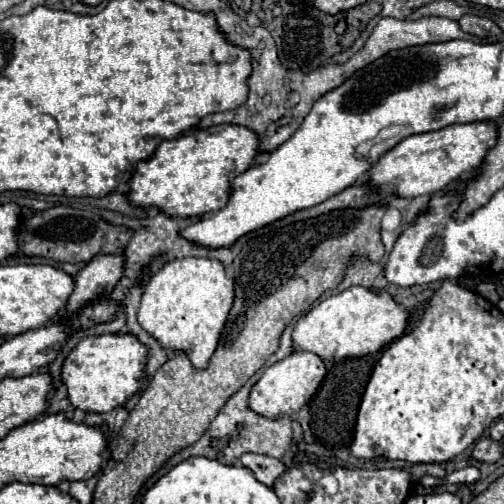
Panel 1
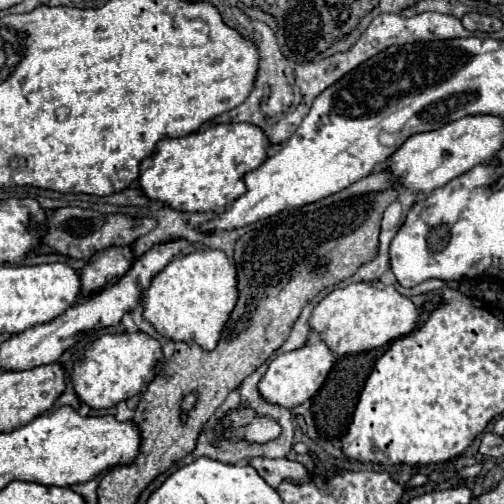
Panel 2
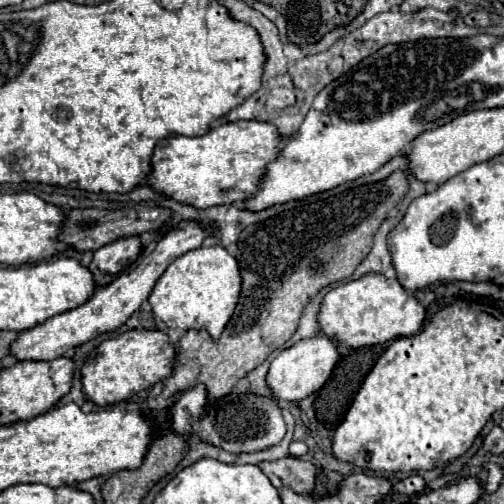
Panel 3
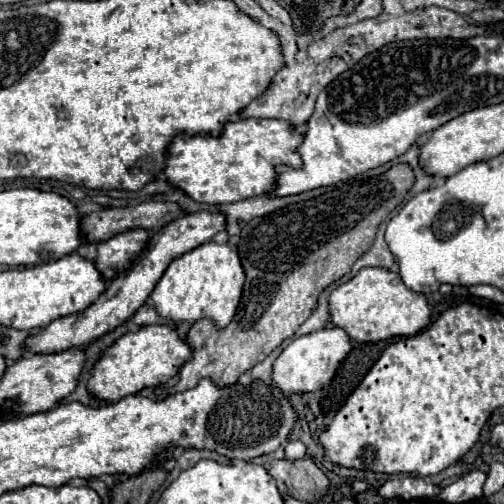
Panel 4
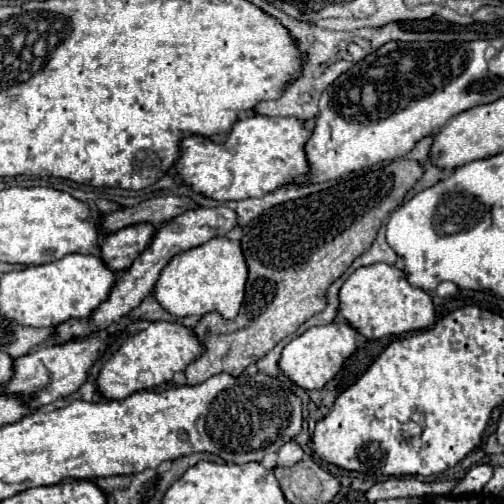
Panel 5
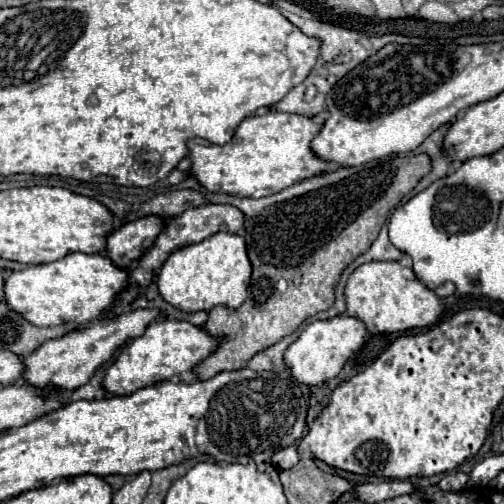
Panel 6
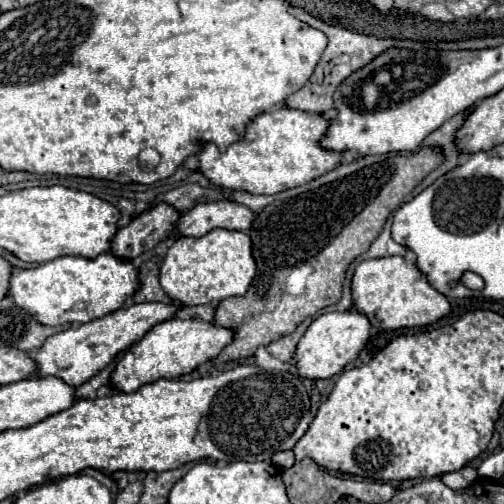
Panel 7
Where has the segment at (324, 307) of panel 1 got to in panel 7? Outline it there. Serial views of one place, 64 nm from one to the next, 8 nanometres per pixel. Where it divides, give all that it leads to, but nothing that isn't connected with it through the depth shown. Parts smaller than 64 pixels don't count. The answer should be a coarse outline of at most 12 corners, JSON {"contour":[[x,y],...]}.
{"contour":[[402,256],[358,264],[354,308],[380,330],[428,326],[448,298]]}

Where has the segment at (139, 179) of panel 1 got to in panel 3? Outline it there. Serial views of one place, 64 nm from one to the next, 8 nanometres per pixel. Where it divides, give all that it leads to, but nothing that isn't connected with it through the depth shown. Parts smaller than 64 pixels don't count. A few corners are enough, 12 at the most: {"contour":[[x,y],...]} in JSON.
{"contour":[[260,120],[156,144],[148,184],[180,204],[258,192],[282,134]]}

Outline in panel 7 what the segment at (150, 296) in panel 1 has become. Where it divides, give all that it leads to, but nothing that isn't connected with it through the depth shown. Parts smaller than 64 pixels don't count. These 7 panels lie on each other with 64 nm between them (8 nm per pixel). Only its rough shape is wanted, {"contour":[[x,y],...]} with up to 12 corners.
{"contour":[[214,228],[178,236],[160,264],[182,306],[244,296],[252,240]]}

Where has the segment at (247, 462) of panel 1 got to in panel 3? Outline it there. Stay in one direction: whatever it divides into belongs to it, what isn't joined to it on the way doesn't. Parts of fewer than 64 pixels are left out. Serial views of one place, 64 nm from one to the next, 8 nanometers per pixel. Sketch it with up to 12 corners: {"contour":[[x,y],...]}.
{"contour":[[286,456],[260,468],[278,490],[314,492],[312,462]]}

